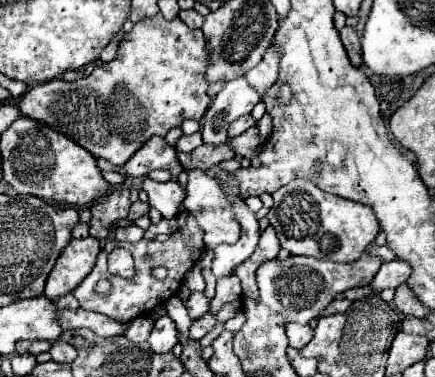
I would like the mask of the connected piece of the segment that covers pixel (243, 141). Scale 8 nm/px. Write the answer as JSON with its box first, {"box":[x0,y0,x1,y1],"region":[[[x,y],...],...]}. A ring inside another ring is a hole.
{"box":[225,128,263,158],"region":[[[249,128],[237,138],[229,138],[225,144],[231,146],[231,150],[241,158],[251,158],[253,154],[259,154],[263,148],[263,140],[257,136],[257,128]]]}

